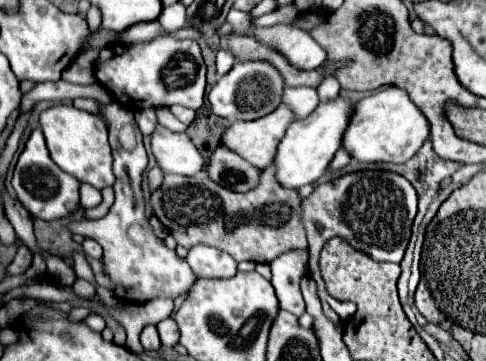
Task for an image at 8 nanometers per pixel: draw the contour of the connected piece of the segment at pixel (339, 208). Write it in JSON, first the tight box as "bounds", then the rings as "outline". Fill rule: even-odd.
{"bounds":[301,171,417,321],"outline":[[[357,171],[357,173],[343,175],[335,179],[333,183],[315,187],[315,191],[307,199],[303,199],[301,221],[307,231],[307,241],[309,241],[309,249],[307,249],[309,251],[309,277],[317,283],[321,301],[327,301],[331,309],[343,321],[357,311],[357,305],[353,305],[351,301],[337,301],[325,291],[325,285],[317,267],[319,251],[323,249],[323,245],[331,237],[343,237],[351,247],[369,255],[373,261],[401,263],[407,243],[409,243],[415,215],[417,215],[417,193],[413,185],[397,183],[397,175],[387,173],[387,171]],[[315,223],[321,223],[323,229],[317,231]]]}

